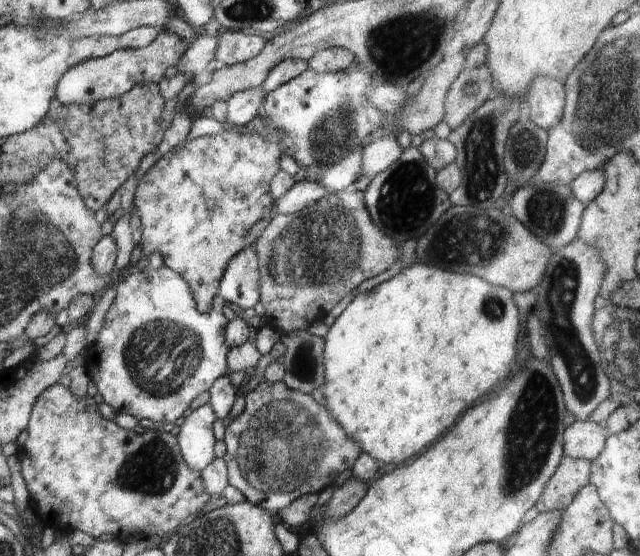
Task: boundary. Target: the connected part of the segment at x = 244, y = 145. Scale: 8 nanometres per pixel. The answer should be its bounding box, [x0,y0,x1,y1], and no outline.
[133,126,284,310]

